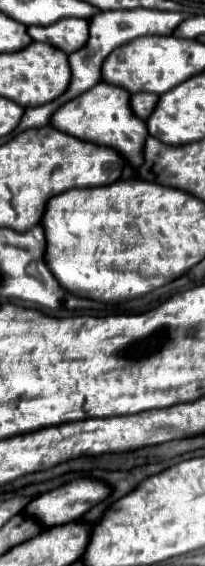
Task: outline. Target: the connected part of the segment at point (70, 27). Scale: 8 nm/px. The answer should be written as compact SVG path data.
M62 18L52 26L28 26L28 34L36 42L48 42L66 54L72 54L86 44L88 22L82 18Z

